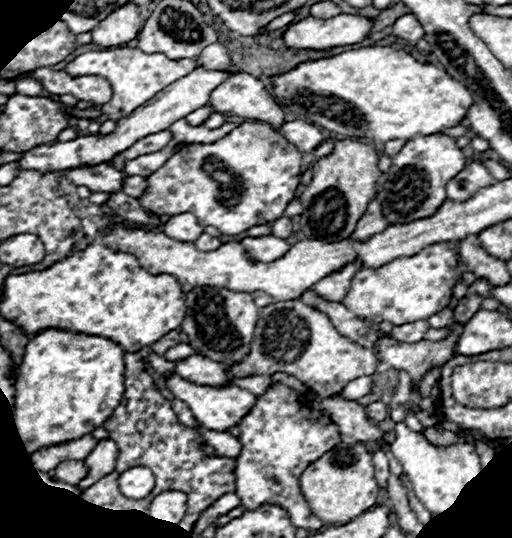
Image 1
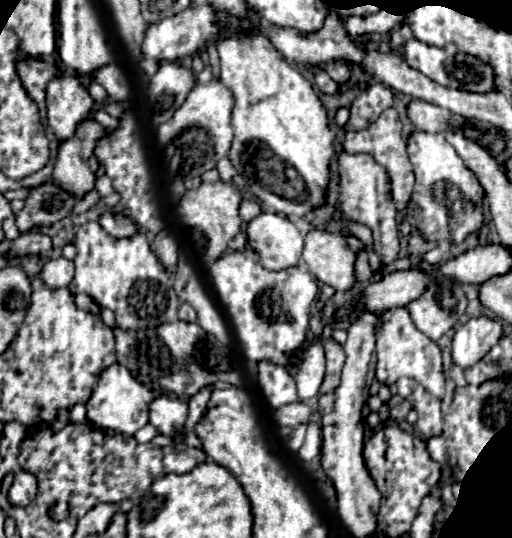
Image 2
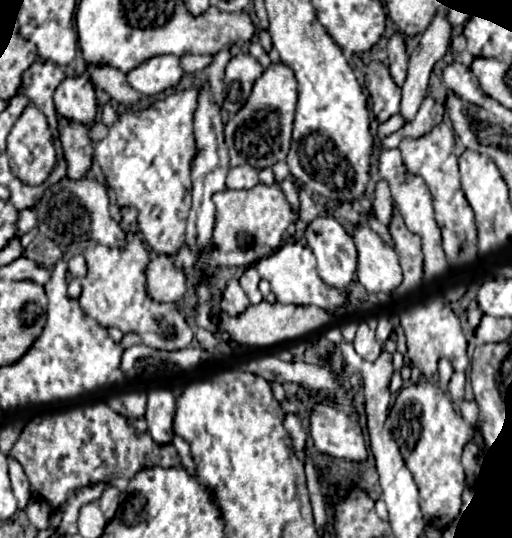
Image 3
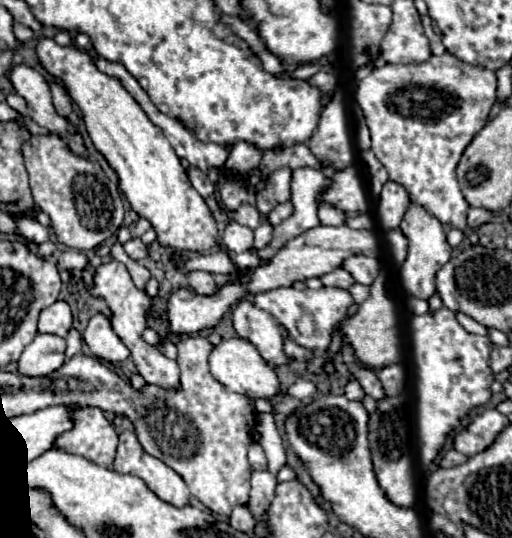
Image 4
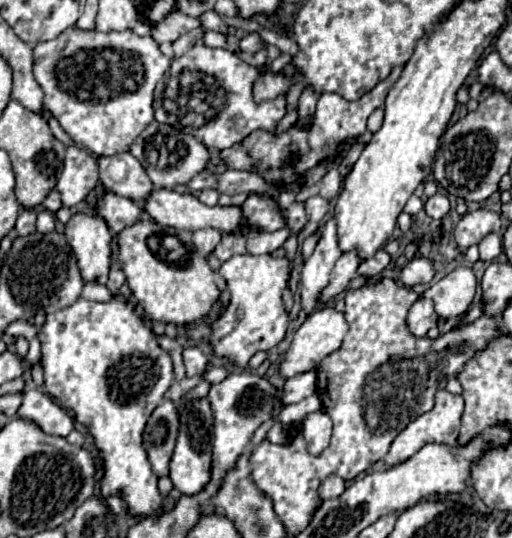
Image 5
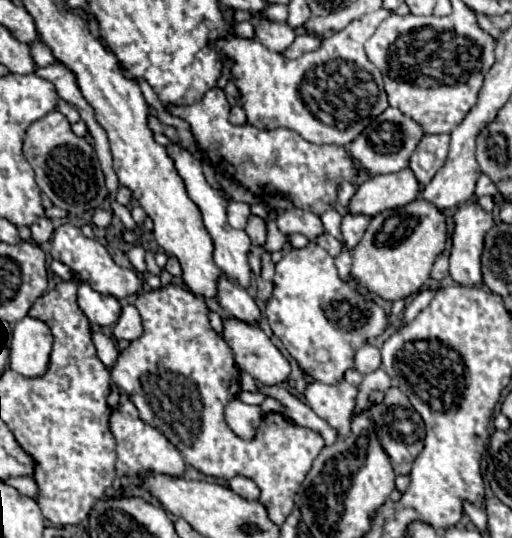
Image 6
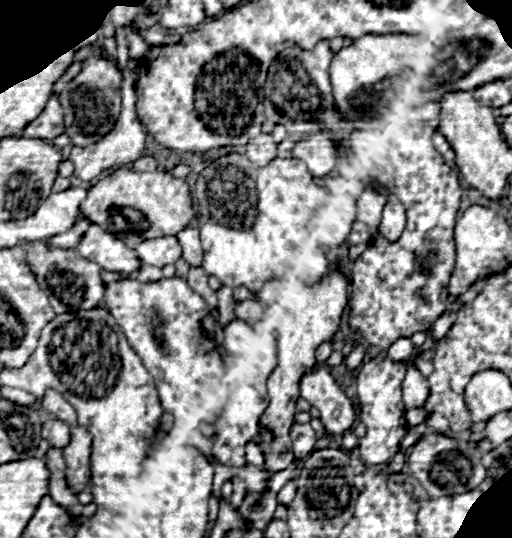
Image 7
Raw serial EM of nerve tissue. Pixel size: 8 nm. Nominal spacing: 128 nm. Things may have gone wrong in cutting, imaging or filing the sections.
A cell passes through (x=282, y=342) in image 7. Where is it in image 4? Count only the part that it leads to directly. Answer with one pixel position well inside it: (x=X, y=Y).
(x=150, y=174)

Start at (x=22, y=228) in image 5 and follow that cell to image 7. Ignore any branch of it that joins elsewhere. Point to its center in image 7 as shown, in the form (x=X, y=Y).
(x=48, y=124)

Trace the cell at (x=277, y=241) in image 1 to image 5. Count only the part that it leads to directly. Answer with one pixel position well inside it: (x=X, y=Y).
(x=205, y=240)

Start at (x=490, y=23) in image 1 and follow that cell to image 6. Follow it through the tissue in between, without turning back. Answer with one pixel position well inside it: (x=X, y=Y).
(x=453, y=361)

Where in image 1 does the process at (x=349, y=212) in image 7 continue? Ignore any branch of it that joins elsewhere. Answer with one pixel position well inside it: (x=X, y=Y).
(x=244, y=95)

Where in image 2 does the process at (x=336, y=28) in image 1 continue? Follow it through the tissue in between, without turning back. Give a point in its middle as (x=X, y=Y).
(x=364, y=187)

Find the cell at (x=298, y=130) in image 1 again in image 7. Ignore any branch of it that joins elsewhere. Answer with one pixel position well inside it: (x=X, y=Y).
(x=240, y=424)

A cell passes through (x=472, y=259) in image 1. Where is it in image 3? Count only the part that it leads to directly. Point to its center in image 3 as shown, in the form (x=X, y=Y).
(x=113, y=80)

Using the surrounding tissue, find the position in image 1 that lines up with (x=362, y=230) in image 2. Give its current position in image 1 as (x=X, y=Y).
(x=270, y=68)

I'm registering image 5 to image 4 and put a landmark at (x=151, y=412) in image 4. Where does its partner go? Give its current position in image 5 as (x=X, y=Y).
(x=416, y=373)

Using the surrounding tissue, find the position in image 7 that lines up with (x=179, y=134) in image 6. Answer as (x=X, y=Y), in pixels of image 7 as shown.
(x=224, y=434)

